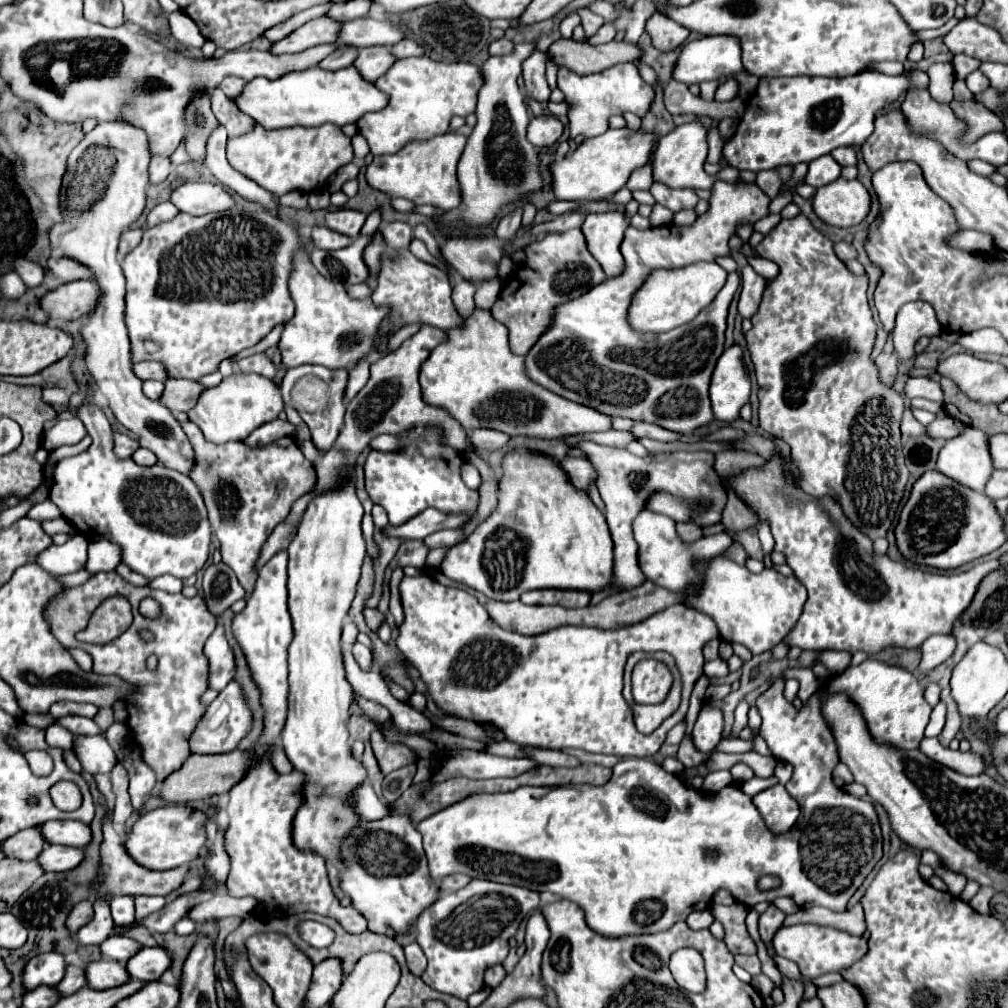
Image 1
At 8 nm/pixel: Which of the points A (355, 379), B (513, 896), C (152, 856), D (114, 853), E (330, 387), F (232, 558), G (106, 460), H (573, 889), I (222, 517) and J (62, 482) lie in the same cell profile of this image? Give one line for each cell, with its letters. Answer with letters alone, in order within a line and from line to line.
A
B
C
D
E
F I
G J
H

